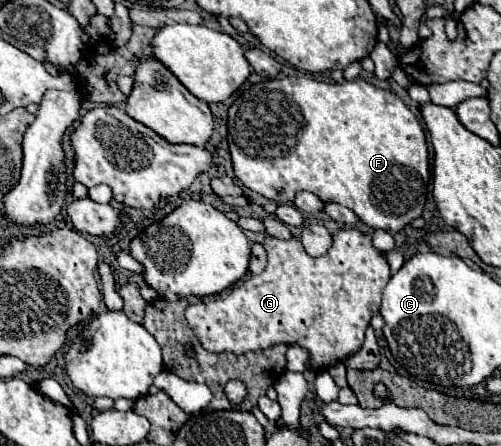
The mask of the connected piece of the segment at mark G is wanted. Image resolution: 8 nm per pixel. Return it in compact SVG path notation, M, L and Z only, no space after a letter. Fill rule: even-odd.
M339 229L333 235L331 249L321 257L311 257L303 249L297 237L287 241L269 237L263 241L267 251L267 267L259 275L251 275L243 285L235 287L225 299L211 303L195 303L187 307L187 323L201 341L201 345L211 353L235 353L243 355L247 351L261 351L273 345L297 345L309 351L307 369L317 373L325 371L347 357L357 353L363 345L369 321L381 307L381 293L391 279L391 267L383 251L373 247L371 235L359 229Z

